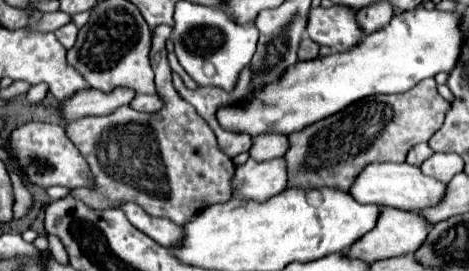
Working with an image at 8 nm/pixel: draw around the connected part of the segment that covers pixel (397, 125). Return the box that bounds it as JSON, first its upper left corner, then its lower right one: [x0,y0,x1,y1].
[285,80,449,190]

